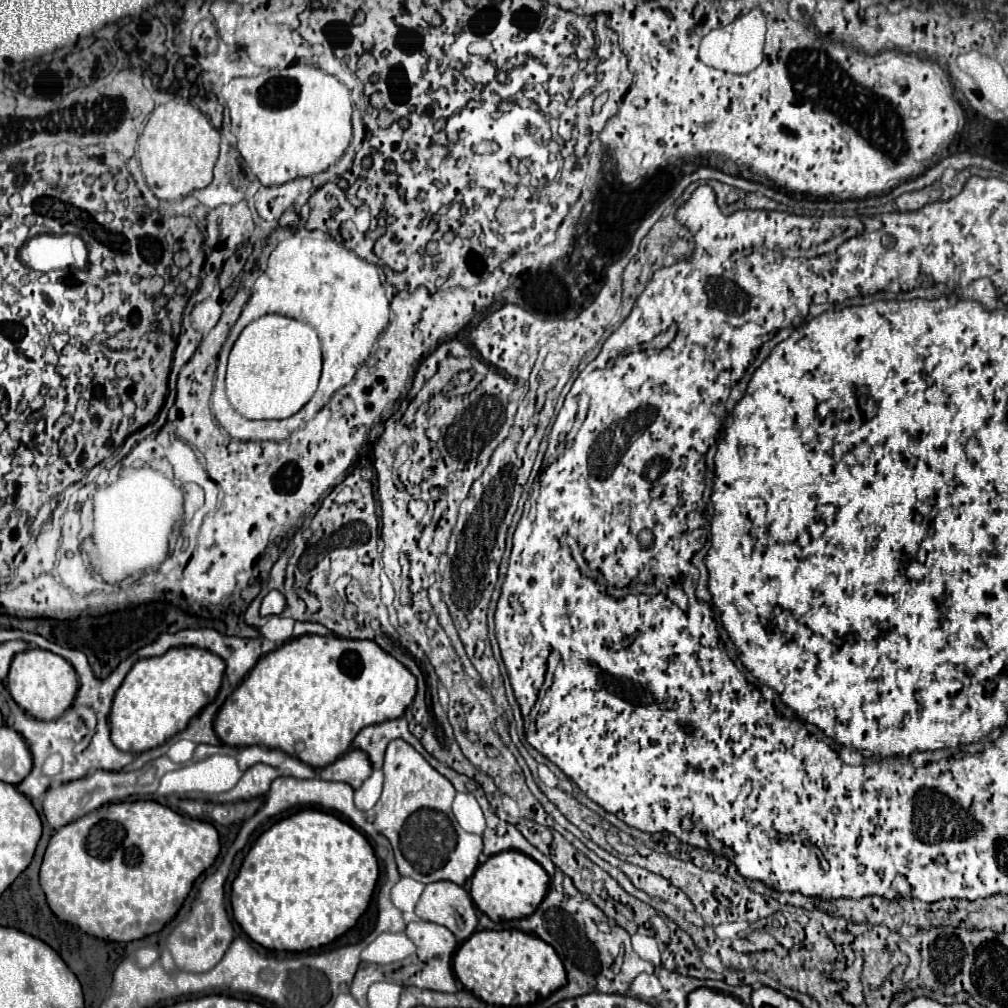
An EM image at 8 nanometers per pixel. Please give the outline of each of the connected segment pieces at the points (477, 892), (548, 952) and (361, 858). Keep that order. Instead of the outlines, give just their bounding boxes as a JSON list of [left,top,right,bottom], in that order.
[[469,851,549,921],[453,931,567,1005],[231,809,379,949]]

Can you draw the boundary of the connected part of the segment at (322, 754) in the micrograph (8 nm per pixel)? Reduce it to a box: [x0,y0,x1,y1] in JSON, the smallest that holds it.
[215,635,415,769]

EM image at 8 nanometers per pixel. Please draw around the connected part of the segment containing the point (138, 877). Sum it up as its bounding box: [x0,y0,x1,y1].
[41,801,221,943]

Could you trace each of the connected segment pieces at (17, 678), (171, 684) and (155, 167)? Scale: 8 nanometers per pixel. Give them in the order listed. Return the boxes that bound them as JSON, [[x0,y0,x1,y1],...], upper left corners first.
[[7,649,79,721],[109,647,225,755],[139,101,219,201]]

